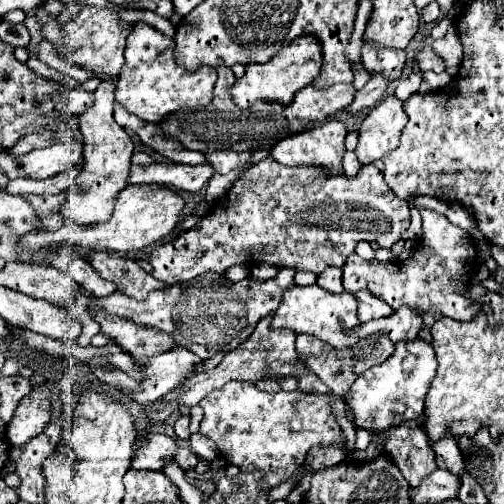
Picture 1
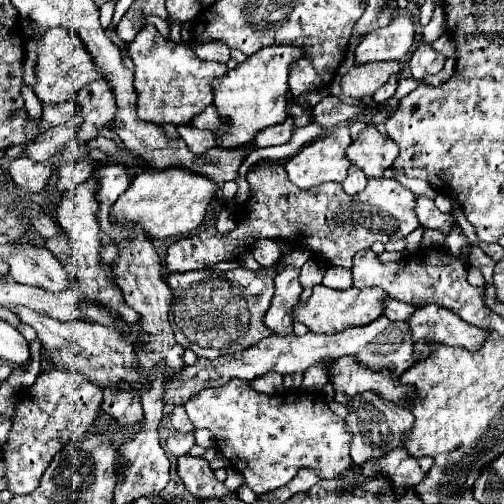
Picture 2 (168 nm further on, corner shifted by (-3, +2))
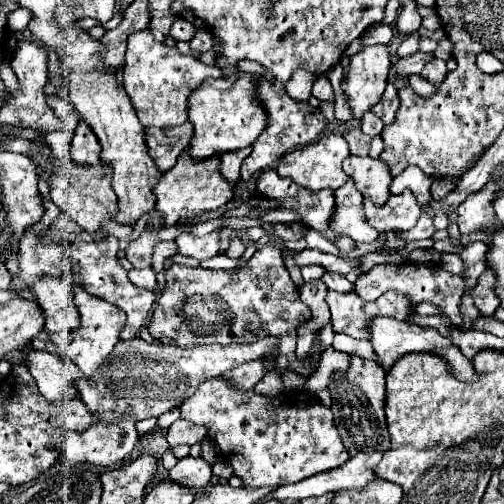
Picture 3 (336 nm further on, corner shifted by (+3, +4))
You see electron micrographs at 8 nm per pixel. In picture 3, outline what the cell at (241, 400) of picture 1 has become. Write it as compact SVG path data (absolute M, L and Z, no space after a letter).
M216 377L202 383L198 391L180 405L184 419L192 423L202 423L208 427L208 439L216 443L224 461L234 469L234 475L242 479L244 487L272 487L282 483L298 483L322 471L336 469L350 459L336 425L332 421L332 411L324 407L318 399L304 395L302 391L280 393L276 399L258 395L254 391L236 391L228 381Z

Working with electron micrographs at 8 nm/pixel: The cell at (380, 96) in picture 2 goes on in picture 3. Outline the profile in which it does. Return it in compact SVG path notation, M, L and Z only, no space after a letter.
M388 83L384 95L380 97L380 103L378 103L376 107L372 107L372 113L378 115L378 117L384 121L384 125L390 125L390 123L394 123L394 119L396 119L398 107L400 107L398 89L396 89L392 83Z

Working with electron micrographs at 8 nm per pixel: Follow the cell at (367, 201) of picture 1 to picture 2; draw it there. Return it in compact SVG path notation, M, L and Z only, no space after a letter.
M260 161L250 167L252 197L238 207L236 229L216 233L206 227L198 235L184 237L168 247L164 267L168 273L186 273L194 269L214 267L220 261L238 259L254 243L262 239L282 239L296 249L306 249L312 259L326 259L328 265L352 267L352 255L368 249L374 241L398 241L412 233L420 223L414 213L414 193L392 179L368 179L362 193L348 195L340 183L326 183L314 189L298 189L290 185L280 161Z

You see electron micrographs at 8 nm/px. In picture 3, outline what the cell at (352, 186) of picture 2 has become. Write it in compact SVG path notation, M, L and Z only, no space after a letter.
M352 179L334 191L336 211L330 219L330 225L320 231L324 239L334 243L338 237L350 237L356 243L372 243L378 239L378 231L368 225L362 211L362 195L356 191Z

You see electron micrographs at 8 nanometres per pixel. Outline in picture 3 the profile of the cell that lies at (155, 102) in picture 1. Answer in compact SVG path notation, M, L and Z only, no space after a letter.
M148 29L128 37L124 89L144 127L174 127L186 123L188 97L206 77L222 77L222 71L216 65L184 57L175 46L169 47L156 41Z

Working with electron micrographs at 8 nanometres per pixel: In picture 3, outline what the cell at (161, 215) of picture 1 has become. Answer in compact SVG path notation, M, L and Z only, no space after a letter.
M182 151L176 165L168 169L156 185L156 209L164 213L164 225L172 227L176 223L194 221L198 215L226 205L232 199L232 195L234 195L234 185L220 173L218 157L192 163L190 159L186 159L186 153Z

